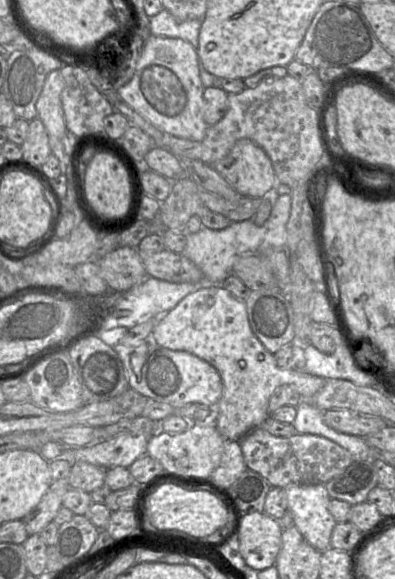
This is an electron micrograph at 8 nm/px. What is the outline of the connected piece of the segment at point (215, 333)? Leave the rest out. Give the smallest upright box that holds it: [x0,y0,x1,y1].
[152,284,327,442]

